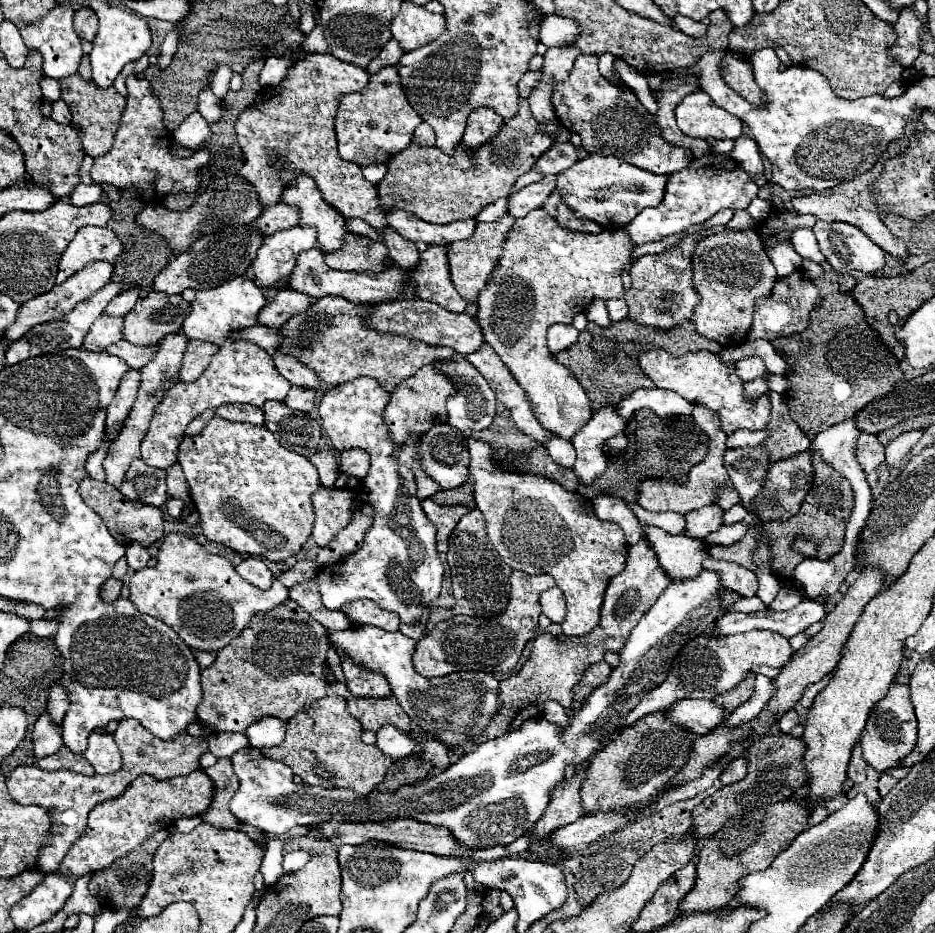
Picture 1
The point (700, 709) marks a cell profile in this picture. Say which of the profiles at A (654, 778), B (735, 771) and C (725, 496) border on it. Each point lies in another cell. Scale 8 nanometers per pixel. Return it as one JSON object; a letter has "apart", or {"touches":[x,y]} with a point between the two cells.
{"A":{"touches":[677,725]},"B":"apart","C":"apart"}

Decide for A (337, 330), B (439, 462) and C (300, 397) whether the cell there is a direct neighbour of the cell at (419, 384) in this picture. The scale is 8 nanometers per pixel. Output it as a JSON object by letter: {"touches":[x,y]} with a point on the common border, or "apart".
{"A":{"touches":[410,376]},"B":{"touches":[430,428]},"C":"apart"}

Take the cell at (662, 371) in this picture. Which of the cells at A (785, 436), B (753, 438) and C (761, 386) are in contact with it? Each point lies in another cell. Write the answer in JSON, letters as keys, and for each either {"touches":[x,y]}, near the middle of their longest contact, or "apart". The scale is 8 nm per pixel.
{"A":{"touches":[769,410]},"B":{"touches":[746,429]},"C":{"touches":[751,398]}}

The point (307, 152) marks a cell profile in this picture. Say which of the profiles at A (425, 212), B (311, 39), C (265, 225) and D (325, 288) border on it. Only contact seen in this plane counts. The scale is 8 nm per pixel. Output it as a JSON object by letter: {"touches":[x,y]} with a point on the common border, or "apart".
{"A":{"touches":[378,200]},"B":{"touches":[317,52]},"C":{"touches":[272,205]},"D":"apart"}

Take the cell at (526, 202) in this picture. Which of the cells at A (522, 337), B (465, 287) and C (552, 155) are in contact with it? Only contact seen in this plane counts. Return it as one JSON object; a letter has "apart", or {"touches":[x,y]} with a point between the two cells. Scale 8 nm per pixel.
{"A":{"touches":[528,213]},"B":{"touches":[511,214]},"C":{"touches":[527,185]}}

